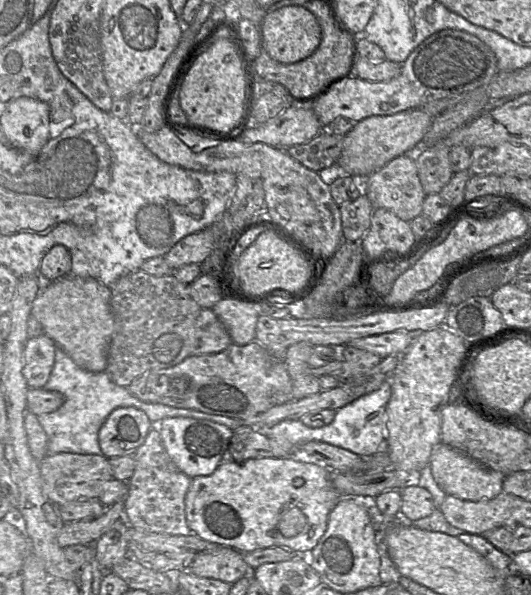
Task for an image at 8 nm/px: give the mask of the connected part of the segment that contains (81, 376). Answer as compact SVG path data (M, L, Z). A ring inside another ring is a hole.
M60 347L55 351L55 362L50 377L43 387L47 391L62 393L65 401L56 411L38 416L38 420L47 435L47 453L73 453L81 455L101 455L98 435L110 413L123 407L134 407L148 416L153 425L165 418L190 417L208 420L236 430L246 422L220 415L211 415L198 410L176 408L159 403L147 403L133 396L128 388L113 383L106 372L89 372L79 367Z

